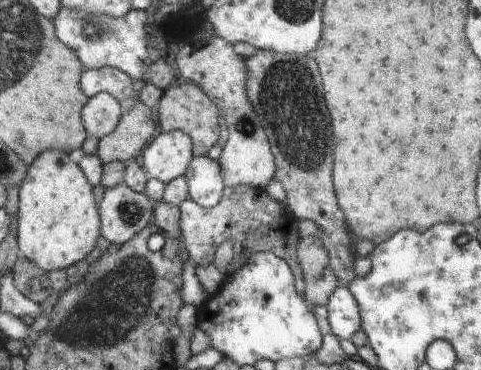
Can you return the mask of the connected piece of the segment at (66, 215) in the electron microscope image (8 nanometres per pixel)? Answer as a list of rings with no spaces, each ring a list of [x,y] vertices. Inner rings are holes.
[[[48,150],[35,160],[21,190],[19,216],[20,255],[40,264],[49,273],[74,266],[86,258],[100,238],[100,219],[92,184],[77,164],[77,157]]]

